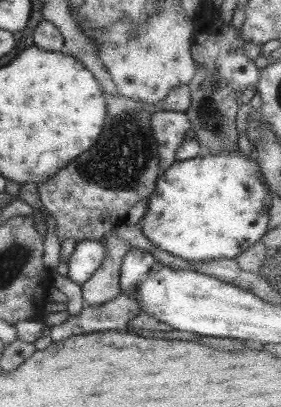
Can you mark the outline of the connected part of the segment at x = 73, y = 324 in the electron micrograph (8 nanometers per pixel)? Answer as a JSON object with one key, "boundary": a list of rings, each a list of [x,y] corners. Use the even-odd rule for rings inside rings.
{"boundary":[[[118,295],[99,305],[84,306],[74,316],[69,316],[60,325],[50,328],[52,342],[58,342],[70,335],[88,334],[108,330],[127,331],[127,324],[139,313],[134,297]]]}

